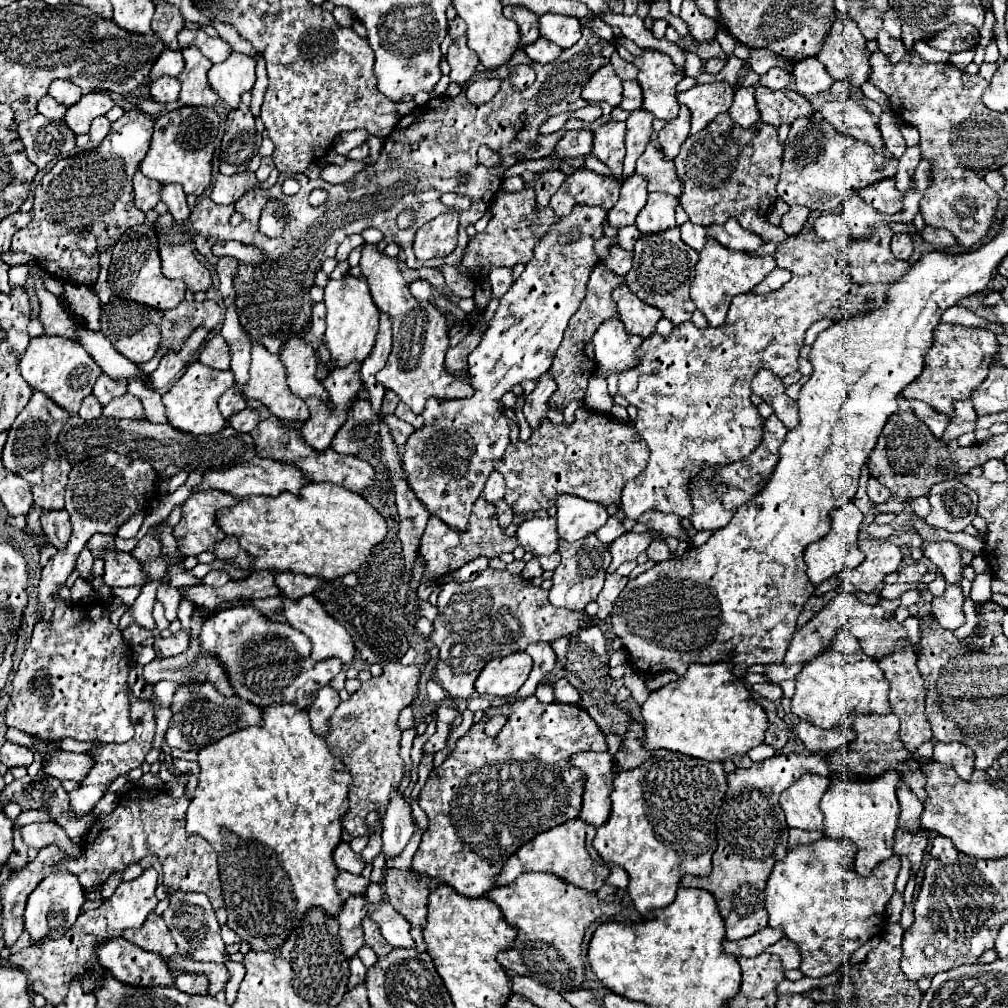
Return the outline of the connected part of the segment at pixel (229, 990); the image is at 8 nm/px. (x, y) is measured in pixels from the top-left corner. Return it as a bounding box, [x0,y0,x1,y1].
[225,960,246,1006]

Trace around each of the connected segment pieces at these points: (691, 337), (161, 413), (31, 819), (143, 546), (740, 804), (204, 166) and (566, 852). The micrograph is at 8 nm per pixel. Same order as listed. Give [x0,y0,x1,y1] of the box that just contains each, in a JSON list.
[[618,222,908,520],[128,382,168,424],[16,810,51,826],[132,534,162,564],[680,754,834,940],[140,106,220,196],[498,818,610,892]]

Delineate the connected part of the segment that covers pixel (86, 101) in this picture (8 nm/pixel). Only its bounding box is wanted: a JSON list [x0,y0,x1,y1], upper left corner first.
[64,92,114,134]

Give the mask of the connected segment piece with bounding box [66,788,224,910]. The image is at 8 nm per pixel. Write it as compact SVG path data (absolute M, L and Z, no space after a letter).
M134 788L130 790L116 810L102 820L96 820L90 840L86 840L84 854L80 860L66 860L66 868L80 878L84 888L104 884L112 872L122 872L128 864L138 862L146 854L156 854L164 868L164 884L170 892L176 890L190 890L190 892L204 892L214 910L224 906L218 866L214 850L208 842L190 842L190 834L184 830L184 816L190 800L188 798L170 798L166 792Z

